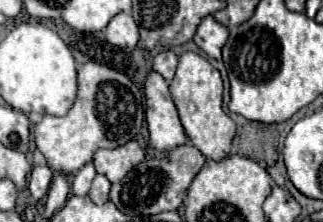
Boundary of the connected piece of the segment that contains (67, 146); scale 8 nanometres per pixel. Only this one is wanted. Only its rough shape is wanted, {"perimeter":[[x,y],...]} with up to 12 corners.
{"perimeter":[[104,64],[78,68],[66,116],[44,116],[36,148],[74,174],[142,130],[142,92]]}

